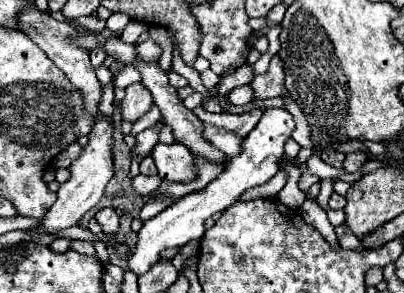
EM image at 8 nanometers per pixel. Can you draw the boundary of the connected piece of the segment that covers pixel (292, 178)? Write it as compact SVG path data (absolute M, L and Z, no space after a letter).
M287 165L284 171L287 172L289 178L284 188L277 194L276 199L289 208L299 209L306 200L305 194L298 187L301 170Z

